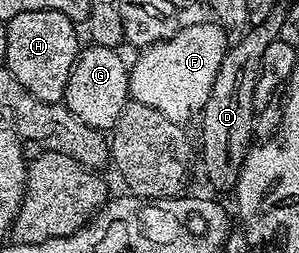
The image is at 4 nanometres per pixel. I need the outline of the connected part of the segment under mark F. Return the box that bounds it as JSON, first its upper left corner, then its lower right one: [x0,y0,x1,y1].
[128,21,229,123]

